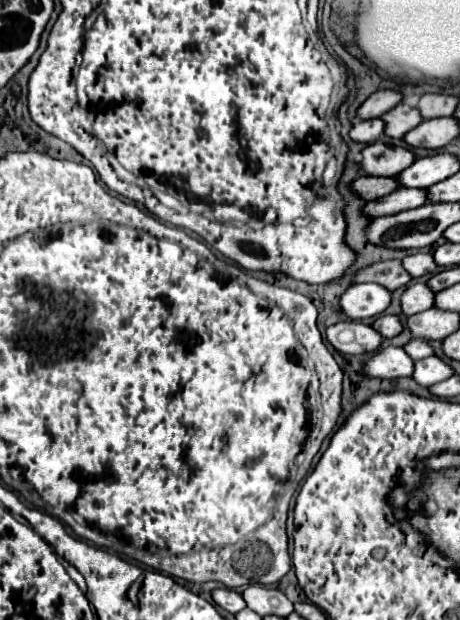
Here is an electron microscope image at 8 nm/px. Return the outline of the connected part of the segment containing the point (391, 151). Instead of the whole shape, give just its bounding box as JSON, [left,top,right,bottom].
[362,142,416,176]

